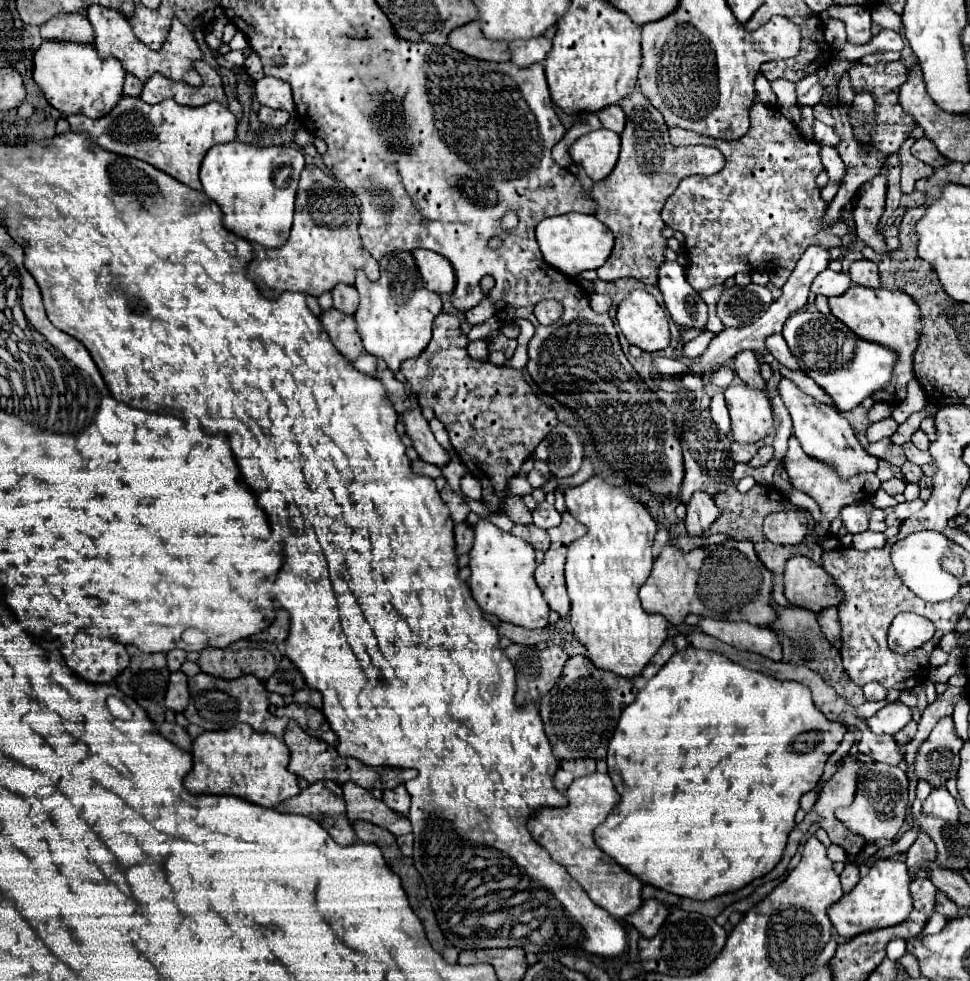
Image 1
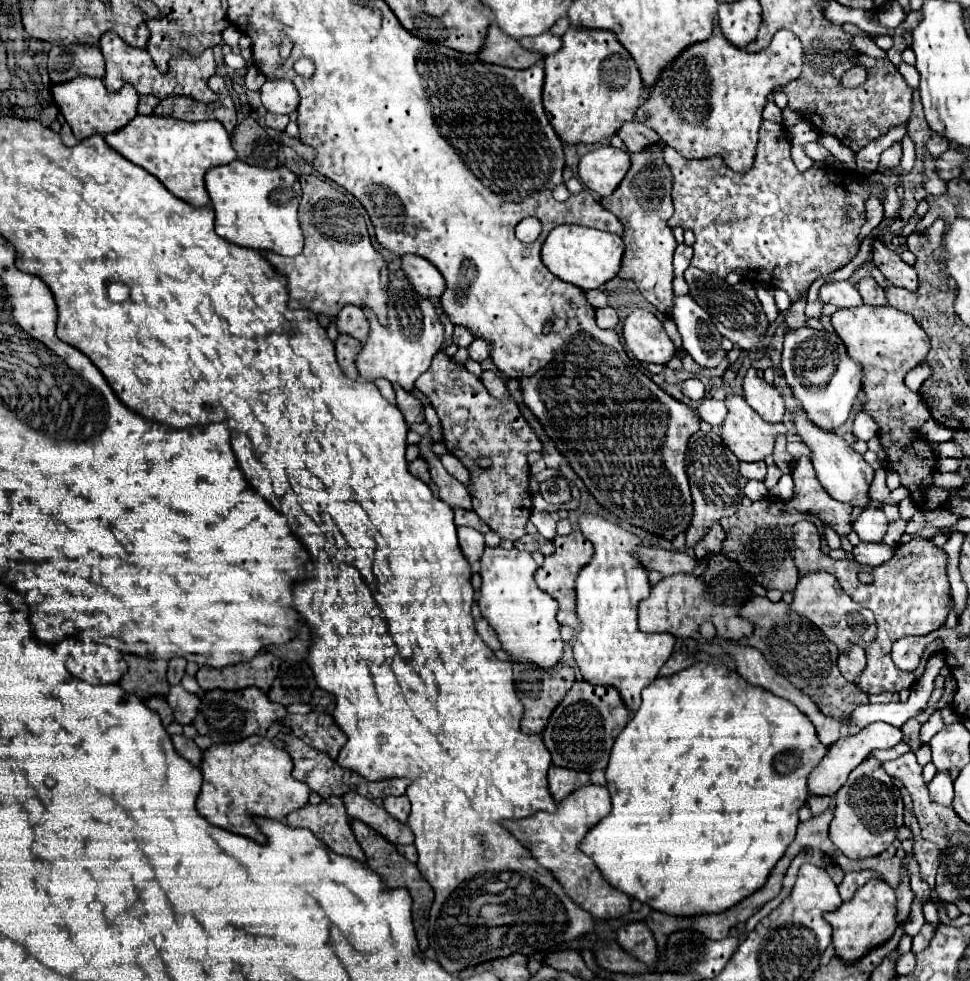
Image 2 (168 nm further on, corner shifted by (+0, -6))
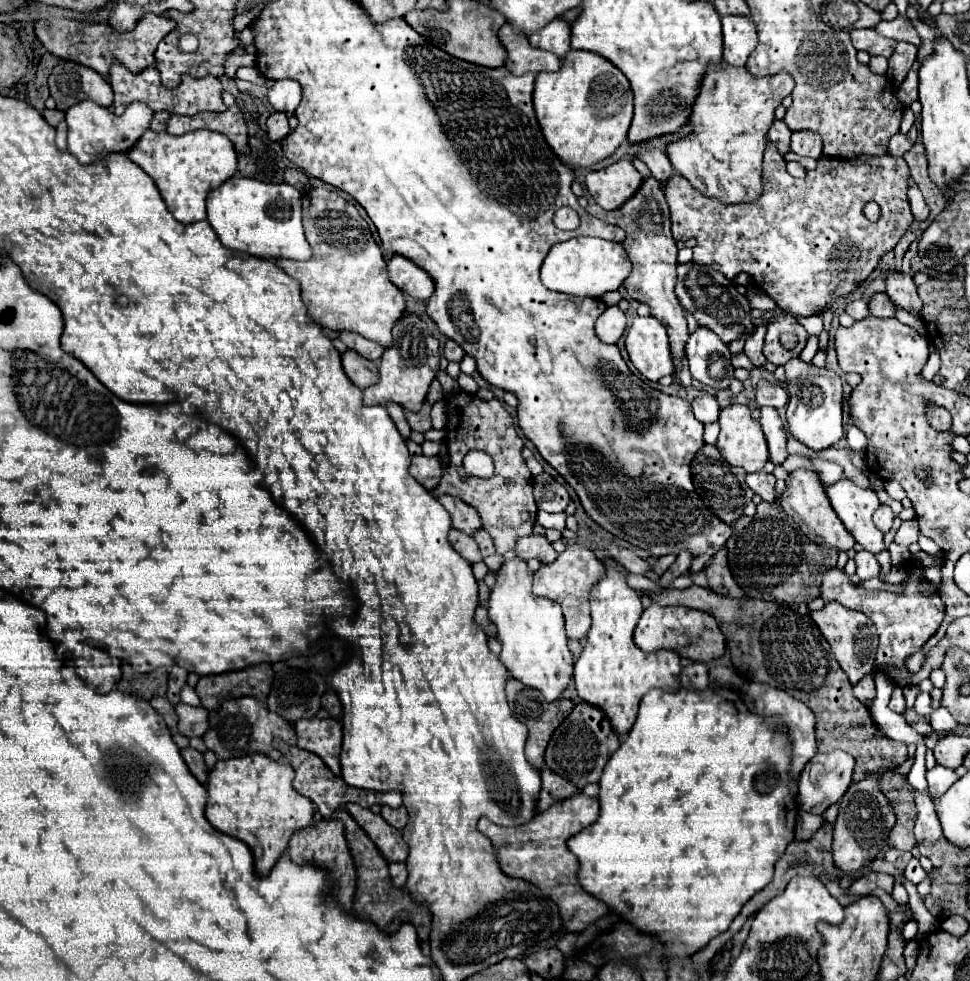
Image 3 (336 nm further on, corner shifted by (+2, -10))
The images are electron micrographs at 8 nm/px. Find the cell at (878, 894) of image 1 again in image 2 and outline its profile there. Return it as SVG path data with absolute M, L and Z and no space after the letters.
M880 878L868 880L868 884L864 884L850 902L842 902L842 906L838 910L824 914L826 922L834 928L832 944L836 948L836 954L844 962L856 962L858 958L862 958L864 952L886 942L898 928L896 916L898 916L896 892L894 892L894 888L888 886L888 882L884 882Z

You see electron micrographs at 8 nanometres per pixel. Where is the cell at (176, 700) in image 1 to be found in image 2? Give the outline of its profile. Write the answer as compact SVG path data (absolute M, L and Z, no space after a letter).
M180 684L172 686L168 696L166 696L166 702L168 706L174 710L174 718L176 722L180 724L190 724L196 716L196 710L198 710L198 704L200 704L200 698L196 694L190 694L186 692Z

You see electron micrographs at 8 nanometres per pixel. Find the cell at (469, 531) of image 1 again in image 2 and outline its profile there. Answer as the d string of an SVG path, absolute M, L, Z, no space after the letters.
M460 526L458 528L458 540L460 540L460 548L462 548L462 554L466 556L466 560L472 564L476 562L482 552L484 552L484 536L474 530L474 528L468 528L468 526Z

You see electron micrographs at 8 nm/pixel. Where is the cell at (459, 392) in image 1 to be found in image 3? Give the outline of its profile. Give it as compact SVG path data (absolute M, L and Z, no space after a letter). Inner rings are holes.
M456 392L448 398L448 426L446 426L446 444L448 444L448 456L450 464L440 480L440 484L434 488L434 498L442 494L450 494L454 498L460 498L462 502L470 504L478 510L484 530L492 536L496 544L496 552L504 554L514 548L516 540L520 536L532 534L532 528L536 524L536 502L532 496L532 474L526 468L526 462L522 458L522 440L516 434L514 420L498 402L496 398L486 402L476 398L474 394ZM470 450L482 450L492 456L494 460L494 474L490 478L476 478L468 476L462 468L462 460L466 452Z

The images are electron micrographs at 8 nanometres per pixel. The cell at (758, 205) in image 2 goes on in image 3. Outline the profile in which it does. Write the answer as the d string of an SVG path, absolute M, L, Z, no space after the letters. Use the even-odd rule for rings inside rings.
M768 142L764 152L764 194L754 204L726 206L720 200L710 200L678 174L666 184L664 194L670 208L674 240L696 240L694 262L722 272L728 280L746 272L784 312L808 318L826 312L840 296L854 292L860 282L868 280L880 258L890 252L910 228L914 216L906 198L908 176L904 158L896 156L860 156L850 160L824 156L814 170L806 170L806 178L792 178L786 172L784 158L778 154L776 146ZM868 202L880 206L878 222L870 222L864 216L862 210Z

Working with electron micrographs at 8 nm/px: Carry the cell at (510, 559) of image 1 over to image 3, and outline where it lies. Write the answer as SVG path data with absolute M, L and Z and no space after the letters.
M514 558L496 572L496 586L490 592L488 606L488 616L496 624L502 642L500 662L510 676L540 690L548 702L558 700L568 688L574 668L574 656L568 648L560 604L534 596L532 572L526 568L524 560Z

